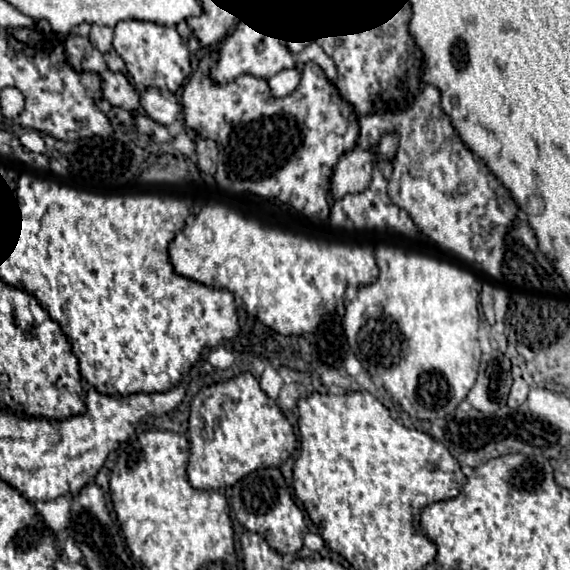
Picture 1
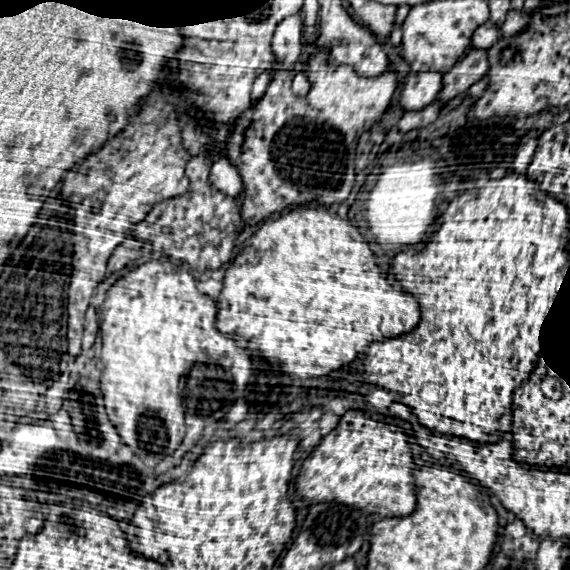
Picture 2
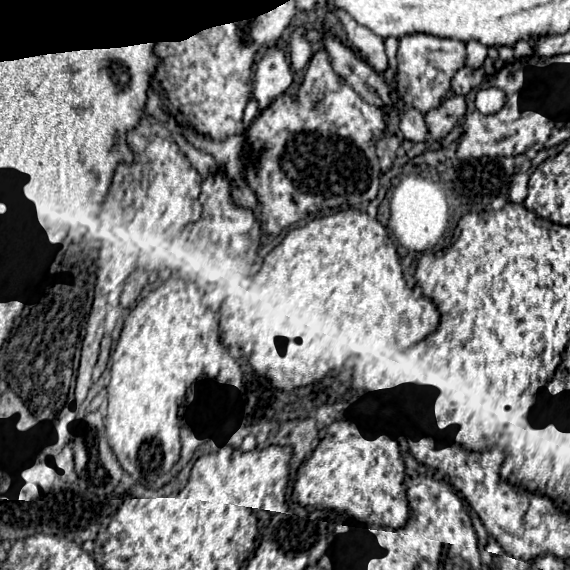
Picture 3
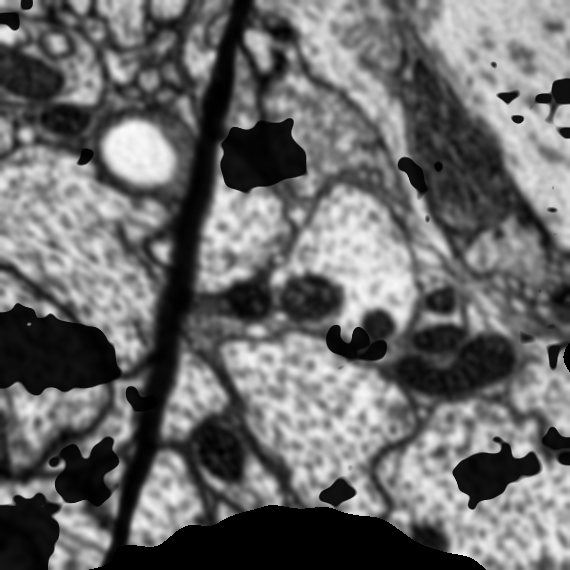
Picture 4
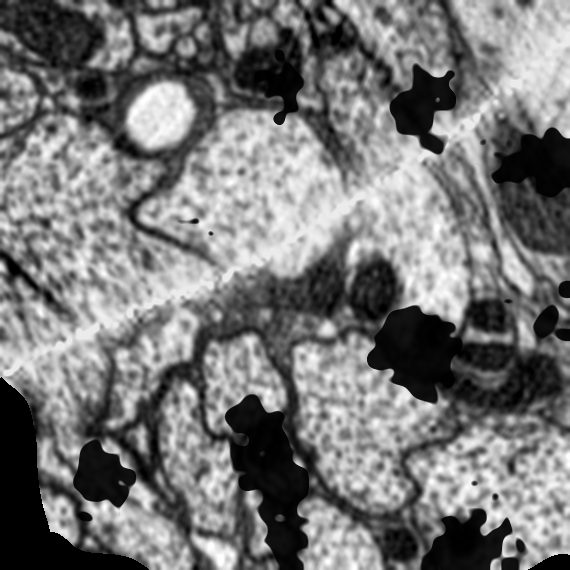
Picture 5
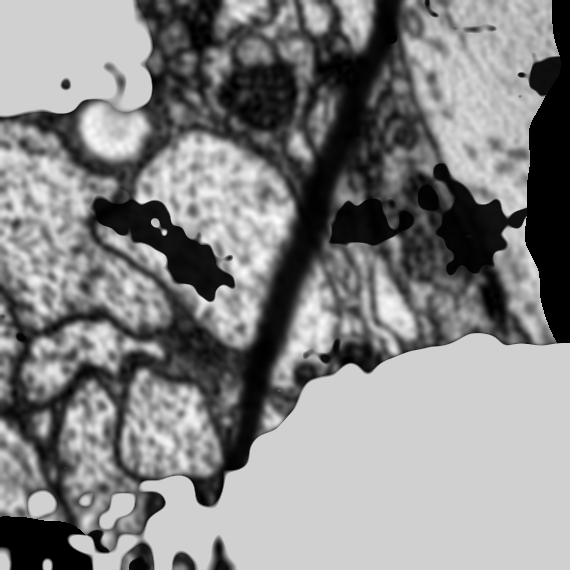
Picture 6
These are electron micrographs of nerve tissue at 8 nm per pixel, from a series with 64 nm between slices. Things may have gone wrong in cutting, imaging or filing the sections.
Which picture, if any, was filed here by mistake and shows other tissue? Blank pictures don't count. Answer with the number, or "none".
none

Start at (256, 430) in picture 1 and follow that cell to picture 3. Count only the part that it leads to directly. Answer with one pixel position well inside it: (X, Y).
(357, 472)

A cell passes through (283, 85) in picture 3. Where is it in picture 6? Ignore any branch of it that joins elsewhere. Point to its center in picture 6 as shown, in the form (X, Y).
(318, 14)

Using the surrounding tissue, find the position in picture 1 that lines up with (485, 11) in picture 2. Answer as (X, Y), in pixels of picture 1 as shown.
(115, 37)

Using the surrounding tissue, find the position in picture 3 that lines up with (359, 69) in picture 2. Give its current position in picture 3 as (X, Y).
(360, 91)

